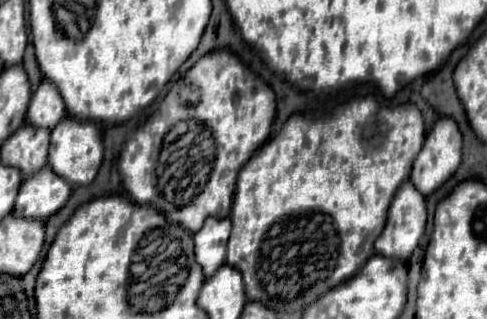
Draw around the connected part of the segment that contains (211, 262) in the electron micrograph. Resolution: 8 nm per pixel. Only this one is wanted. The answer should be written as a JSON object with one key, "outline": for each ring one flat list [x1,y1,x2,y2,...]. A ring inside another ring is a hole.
{"outline":[[207,217,205,225,193,235,195,257,203,267,205,277,211,277,225,263,225,249,229,239,229,217]]}

